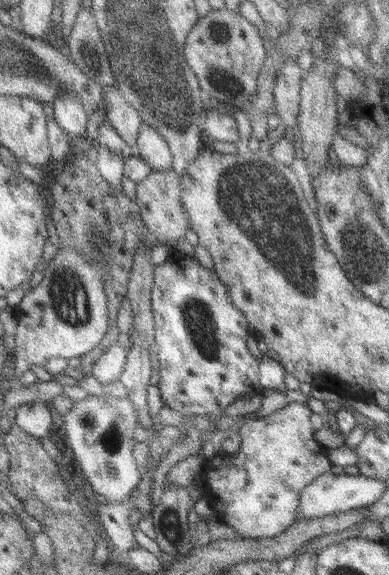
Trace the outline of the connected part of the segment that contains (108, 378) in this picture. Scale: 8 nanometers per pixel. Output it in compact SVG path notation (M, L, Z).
M118 342L107 346L91 366L90 376L100 384L114 382L122 372L127 348Z

